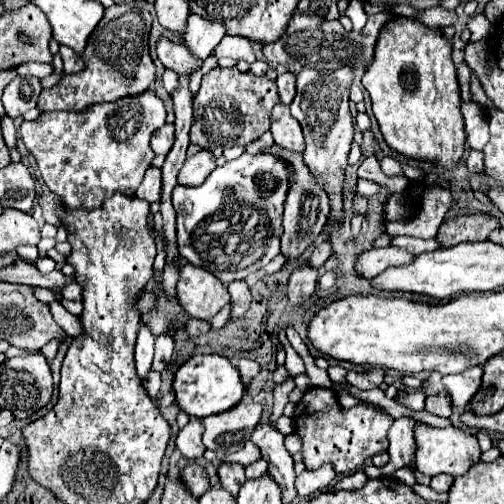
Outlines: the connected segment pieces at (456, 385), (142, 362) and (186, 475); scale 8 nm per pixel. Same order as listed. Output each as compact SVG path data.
M469 366L459 374L443 376L443 386L449 392L455 406L467 406L471 396L481 386L481 366Z
M141 324L135 346L135 366L137 366L137 376L141 380L151 370L151 360L153 360L153 332L147 324Z
M189 464L189 466L185 466L181 470L181 482L187 486L187 490L195 498L203 496L207 492L207 488L209 488L209 478L207 478L205 470L201 466L197 466L197 464Z

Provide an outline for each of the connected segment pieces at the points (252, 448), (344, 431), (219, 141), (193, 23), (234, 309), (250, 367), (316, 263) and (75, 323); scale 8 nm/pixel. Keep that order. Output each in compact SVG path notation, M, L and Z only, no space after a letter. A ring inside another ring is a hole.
M247 442L239 452L233 452L233 454L227 454L221 462L223 464L241 464L241 466L249 466L253 462L257 462L261 458L261 450L253 444L253 442Z
M309 388L295 408L293 422L295 422L295 434L301 438L301 444L303 444L301 454L303 454L303 464L307 466L307 470L317 470L323 464L333 464L333 470L337 476L351 476L363 468L365 460L373 458L379 452L387 452L387 430L391 428L393 418L385 410L369 402L359 402L357 406L343 408L333 388Z
M213 68L203 76L201 88L193 100L195 120L191 126L191 144L203 150L215 150L225 146L247 146L261 138L271 124L271 110L279 102L275 96L275 82L267 76L255 76L251 72L239 72L237 68Z
M189 14L187 26L183 32L183 42L193 56L197 56L199 60L205 60L209 54L213 54L215 46L223 40L225 34L227 32L223 24L215 24L215 22L203 20L201 16Z
M235 282L229 284L229 294L231 294L231 320L241 318L251 304L251 292L245 282Z
M239 358L237 360L237 370L241 374L243 384L249 384L249 380L259 372L259 364L255 364L253 360L247 360L247 358Z
M323 242L323 244L319 244L319 246L313 250L311 258L309 258L305 264L317 270L319 266L323 266L323 264L329 260L329 256L331 256L331 254L333 254L333 250L331 250L331 244L329 244L329 242Z
M59 300L51 302L51 314L53 314L55 322L57 322L57 324L59 324L59 326L61 326L61 328L71 336L71 338L77 338L77 336L83 334L83 332L81 332L83 328L81 328L79 318L73 316L71 312L67 312Z

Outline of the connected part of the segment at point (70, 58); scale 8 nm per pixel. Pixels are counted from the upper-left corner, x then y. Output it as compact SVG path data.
M61 46L59 48L59 54L63 58L63 68L65 68L65 74L73 74L73 72L79 72L83 68L83 60L79 54L75 54L71 48L67 46Z

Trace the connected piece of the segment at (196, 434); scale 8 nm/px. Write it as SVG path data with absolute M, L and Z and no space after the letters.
M191 420L179 434L177 434L177 450L181 450L183 458L187 460L195 460L199 456L203 456L205 452L205 446L201 442L201 436L203 436L203 424L199 420Z

